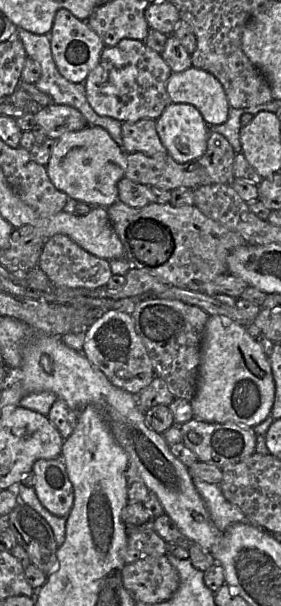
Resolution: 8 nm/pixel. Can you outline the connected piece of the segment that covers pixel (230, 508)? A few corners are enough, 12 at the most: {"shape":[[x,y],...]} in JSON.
{"shape":[[193,483],[213,524],[224,532],[235,523],[250,522],[224,497],[220,485]]}

